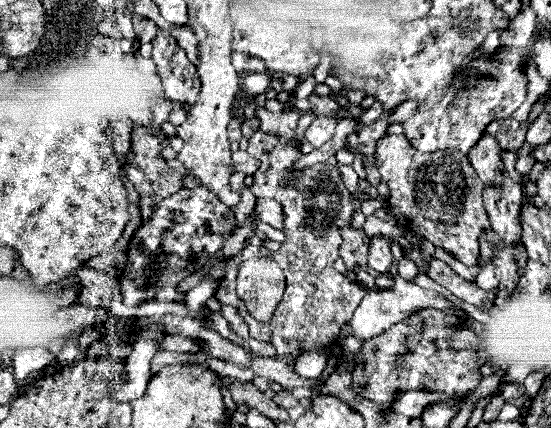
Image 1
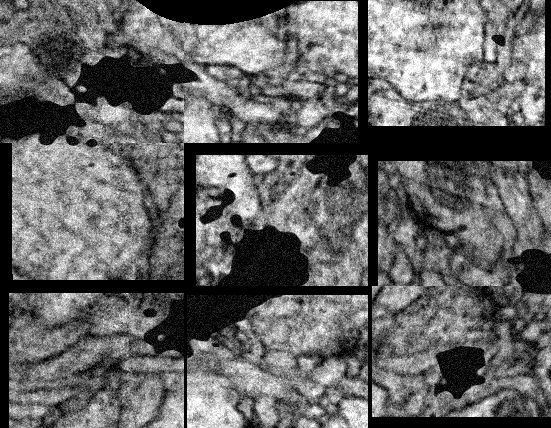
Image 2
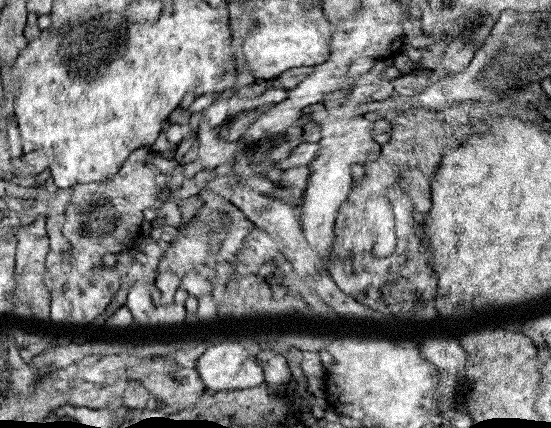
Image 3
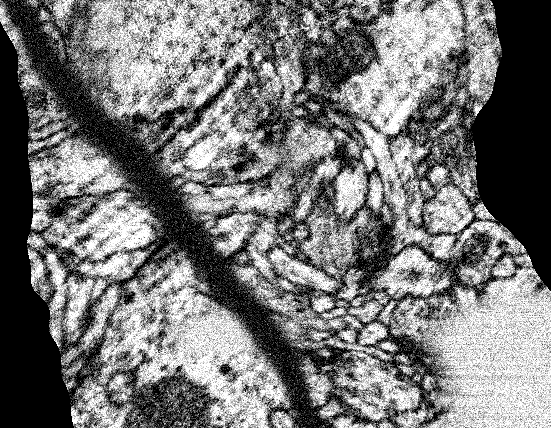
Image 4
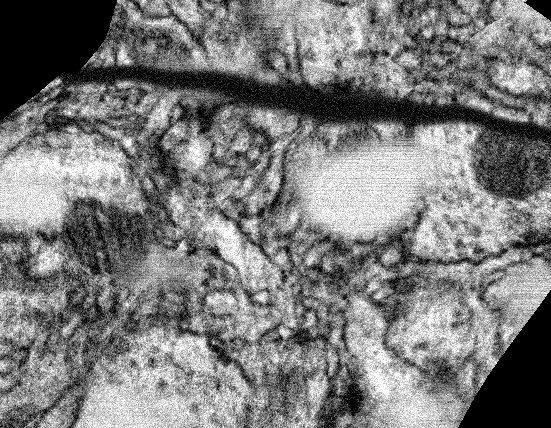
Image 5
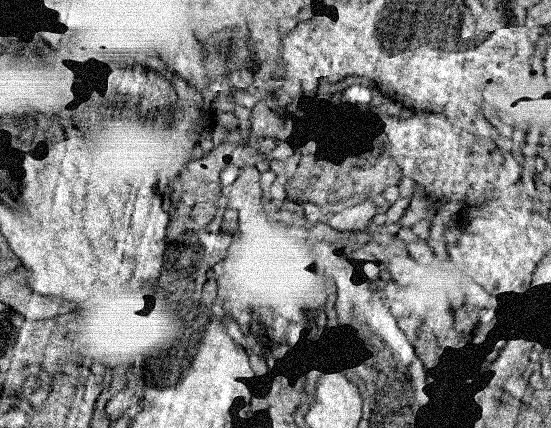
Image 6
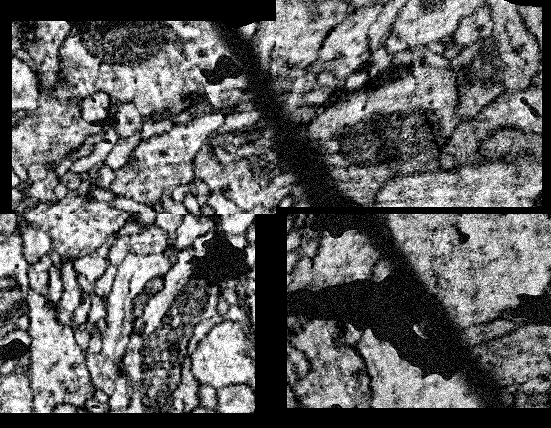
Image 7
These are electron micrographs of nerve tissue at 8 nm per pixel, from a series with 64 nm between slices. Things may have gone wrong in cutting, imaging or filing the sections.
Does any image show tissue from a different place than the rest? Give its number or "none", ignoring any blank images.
none

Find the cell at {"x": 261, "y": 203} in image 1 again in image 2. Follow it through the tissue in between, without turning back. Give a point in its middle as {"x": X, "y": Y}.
{"x": 300, "y": 230}

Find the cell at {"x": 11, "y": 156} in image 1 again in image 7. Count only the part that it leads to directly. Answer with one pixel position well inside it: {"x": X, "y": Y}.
{"x": 480, "y": 232}

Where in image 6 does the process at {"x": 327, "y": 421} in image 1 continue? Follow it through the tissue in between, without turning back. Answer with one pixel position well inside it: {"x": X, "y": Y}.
{"x": 338, "y": 408}

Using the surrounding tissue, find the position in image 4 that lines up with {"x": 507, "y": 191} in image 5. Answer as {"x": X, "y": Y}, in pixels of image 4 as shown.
{"x": 146, "y": 391}

